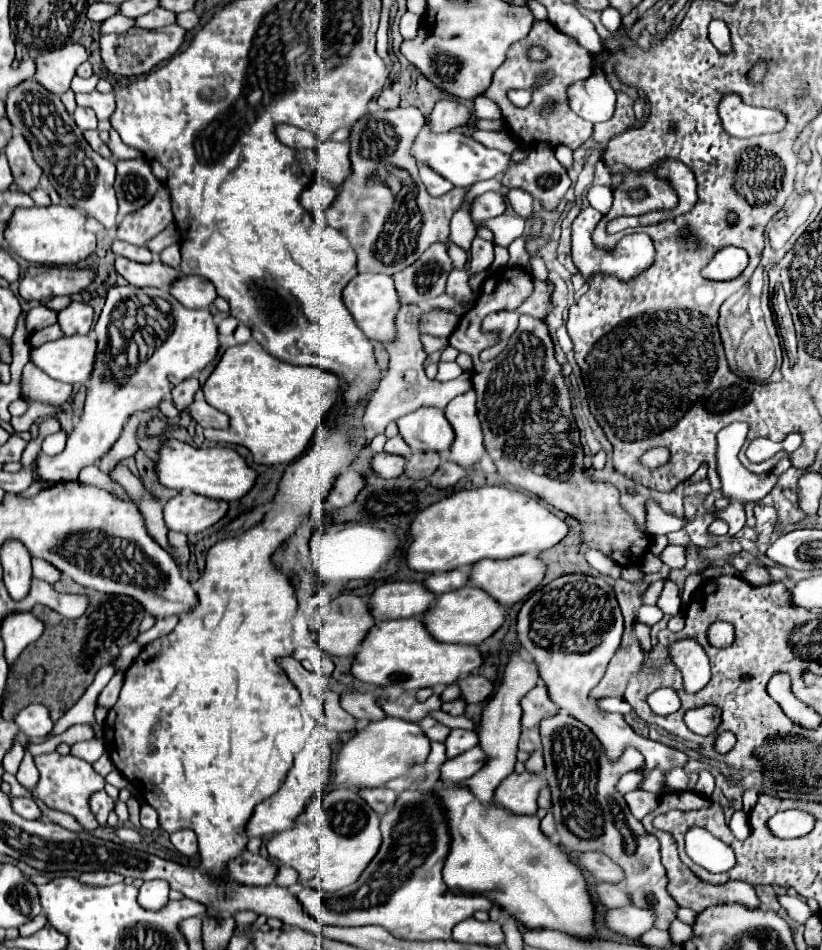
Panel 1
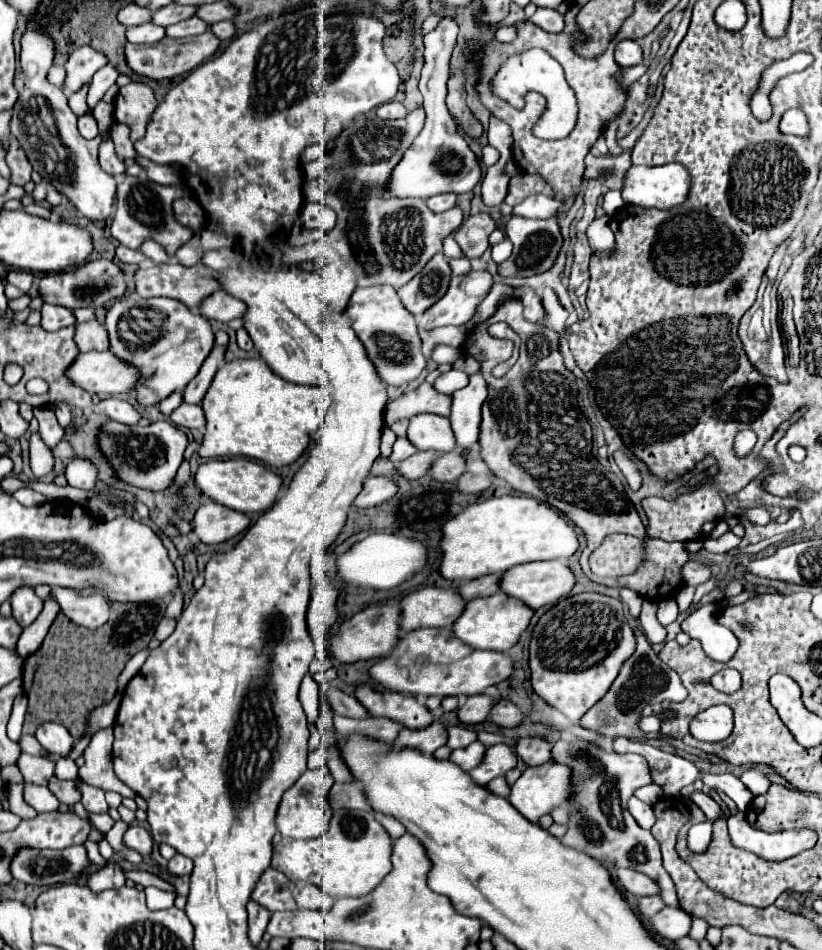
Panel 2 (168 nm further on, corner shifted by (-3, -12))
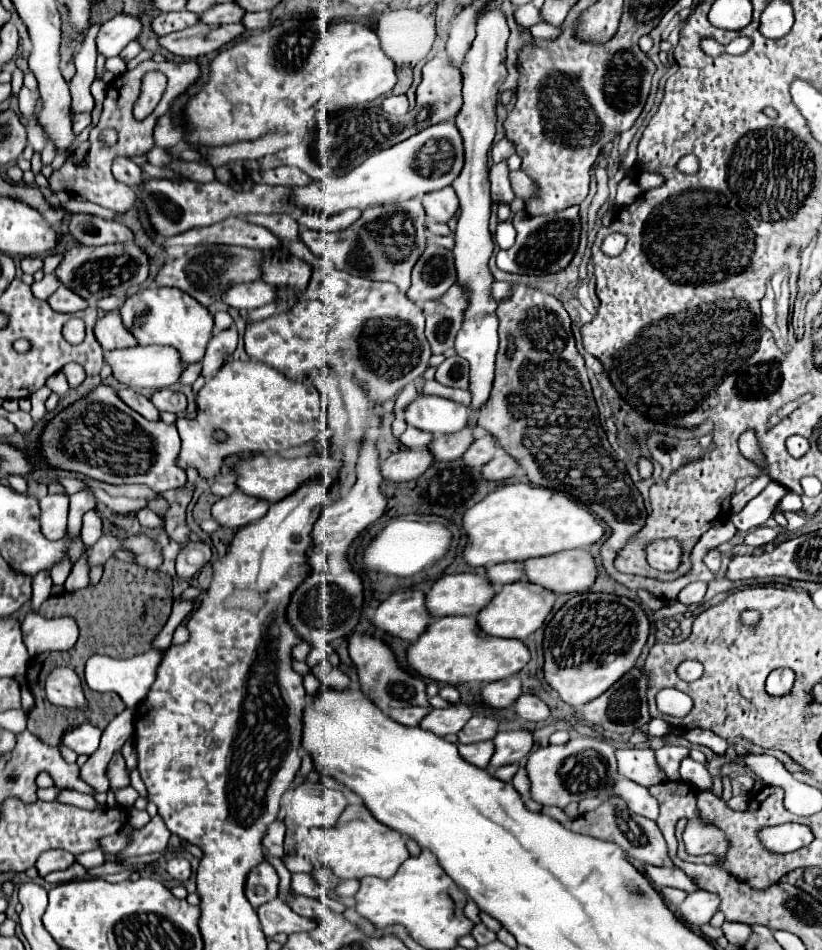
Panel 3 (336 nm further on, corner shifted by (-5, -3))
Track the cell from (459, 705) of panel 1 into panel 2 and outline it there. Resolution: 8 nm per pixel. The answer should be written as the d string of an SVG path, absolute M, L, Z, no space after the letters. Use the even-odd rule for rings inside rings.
M485 694L469 696L467 702L457 710L459 722L463 722L463 724L485 722L493 704L495 704L495 698L491 698L491 696L485 696Z

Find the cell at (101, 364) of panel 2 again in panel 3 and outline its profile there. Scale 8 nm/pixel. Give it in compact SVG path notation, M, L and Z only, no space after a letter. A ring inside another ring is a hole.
M147 345L147 347L129 347L117 351L105 351L105 363L113 367L113 375L117 381L133 387L133 389L165 389L179 383L179 377L185 369L181 355L173 347L163 345Z

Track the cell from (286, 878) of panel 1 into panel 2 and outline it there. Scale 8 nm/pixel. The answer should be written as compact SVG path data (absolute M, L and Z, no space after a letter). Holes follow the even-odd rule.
M305 886L301 888L301 892L295 894L297 902L307 906L307 908L317 908L317 910L329 910L333 900L327 898L327 894L323 894L321 890L317 890L315 886Z

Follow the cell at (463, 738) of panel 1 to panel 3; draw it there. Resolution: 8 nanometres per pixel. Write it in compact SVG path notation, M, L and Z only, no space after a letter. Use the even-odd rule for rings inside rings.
M481 741L481 743L471 743L471 745L459 745L459 753L465 761L487 769L489 761L495 753L495 745L493 741Z

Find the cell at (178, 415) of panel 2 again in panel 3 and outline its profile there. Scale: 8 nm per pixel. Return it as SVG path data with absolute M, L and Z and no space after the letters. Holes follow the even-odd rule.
M161 389L155 391L151 397L151 403L159 411L171 411L171 413L183 413L187 407L187 399L181 391L171 391L171 389Z

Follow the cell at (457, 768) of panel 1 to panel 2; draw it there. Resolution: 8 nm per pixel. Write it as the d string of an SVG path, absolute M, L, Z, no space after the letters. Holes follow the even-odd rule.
M495 744L491 748L487 748L483 762L469 772L473 782L479 782L481 786L487 786L493 778L503 776L507 770L511 770L517 766L518 758L511 752L509 746L505 744Z

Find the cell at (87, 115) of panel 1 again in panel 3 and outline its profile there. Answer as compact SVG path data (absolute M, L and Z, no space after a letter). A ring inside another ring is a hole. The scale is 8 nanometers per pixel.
M77 113L77 115L73 115L73 133L75 135L79 135L89 125L91 125L91 113Z

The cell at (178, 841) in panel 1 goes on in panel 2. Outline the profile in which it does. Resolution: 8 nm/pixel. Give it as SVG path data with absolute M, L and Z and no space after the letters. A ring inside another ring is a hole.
M175 854L171 860L169 860L169 870L177 876L183 876L183 874L191 874L193 870L193 862L191 858L183 856L183 854Z

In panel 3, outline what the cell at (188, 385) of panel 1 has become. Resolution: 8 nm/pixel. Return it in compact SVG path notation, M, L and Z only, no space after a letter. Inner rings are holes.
M235 325L213 335L213 339L207 345L207 353L203 357L203 377L211 379L221 369L221 365L227 361L227 357L235 351L235 347L237 347Z

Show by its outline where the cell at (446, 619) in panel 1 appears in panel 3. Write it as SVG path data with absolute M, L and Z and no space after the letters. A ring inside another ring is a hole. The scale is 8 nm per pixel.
M527 579L517 581L517 583L509 583L503 585L501 591L493 597L493 601L477 615L479 619L479 627L495 637L511 637L511 639L525 639L527 635L535 633L547 619L547 615L551 613L553 605L555 605L557 595L541 585L535 585Z

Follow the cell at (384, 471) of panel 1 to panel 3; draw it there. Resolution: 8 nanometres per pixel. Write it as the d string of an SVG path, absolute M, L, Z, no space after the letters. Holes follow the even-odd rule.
M467 425L465 429L451 433L451 435L437 435L431 443L429 443L429 451L437 457L437 461L453 461L459 459L465 449L469 449L469 445L475 441L475 429L471 425Z

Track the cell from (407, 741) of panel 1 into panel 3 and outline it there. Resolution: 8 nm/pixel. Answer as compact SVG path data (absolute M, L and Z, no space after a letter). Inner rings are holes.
M459 701L455 705L449 705L445 709L433 709L423 721L421 727L427 731L433 731L439 737L445 737L449 733L457 733L463 729L463 725L473 717L473 707L465 701Z

